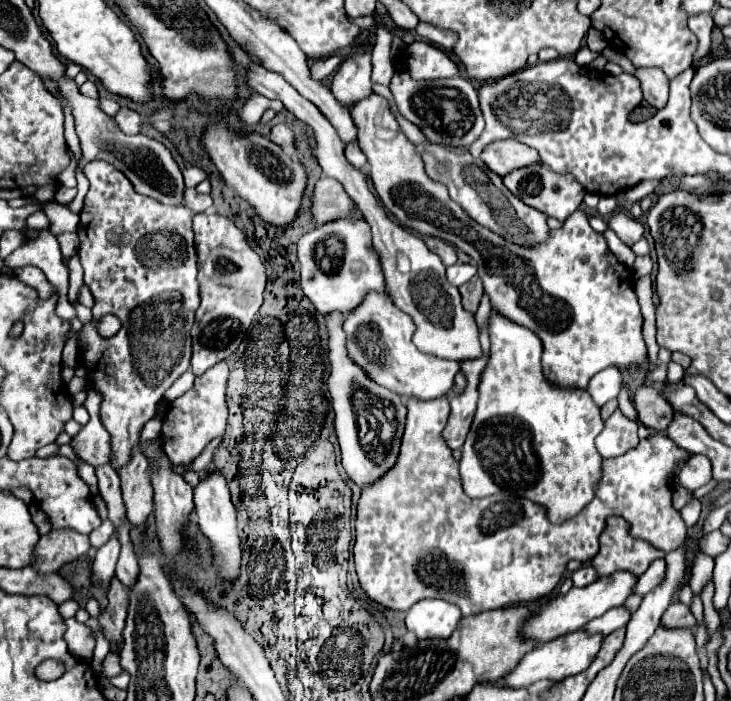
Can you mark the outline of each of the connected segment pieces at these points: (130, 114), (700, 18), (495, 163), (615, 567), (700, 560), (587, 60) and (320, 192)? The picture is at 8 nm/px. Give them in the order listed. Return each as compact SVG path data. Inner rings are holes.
M119 108L119 112L115 114L115 122L125 134L139 134L141 130L141 116L131 108Z
M701 12L701 14L693 14L689 16L689 30L697 34L699 38L699 48L697 48L697 56L695 60L703 58L705 54L709 54L709 46L711 46L711 30L713 30L715 22L711 18L711 12Z
M499 140L497 144L491 144L489 148L485 148L481 158L485 166L497 176L505 176L517 168L537 166L543 162L533 148L517 140Z
M611 516L607 520L605 532L599 538L599 552L591 560L599 577L609 576L619 570L629 570L640 577L653 560L663 558L665 552L645 544L641 540L633 540L625 528L625 520Z
M706 554L698 555L690 567L689 585L692 591L701 596L702 589L713 576L714 559Z
M583 46L581 50L577 50L577 52L573 54L573 60L575 60L579 66L589 66L589 64L591 64L591 60L593 60L593 58L597 58L597 56L599 56L597 52L591 52L589 48L585 48L585 46Z
M321 176L312 196L311 216L315 224L325 224L333 218L343 218L353 210L353 200L345 194L334 178Z

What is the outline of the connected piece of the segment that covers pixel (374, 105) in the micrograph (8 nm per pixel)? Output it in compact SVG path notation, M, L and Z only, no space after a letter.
M371 94L369 98L363 98L361 102L353 104L349 110L357 126L359 146L371 166L369 174L373 186L383 206L399 220L401 226L417 230L425 236L441 238L477 260L479 278L483 280L485 292L491 298L493 312L499 312L511 322L529 328L543 342L543 374L551 384L559 388L587 390L589 380L611 364L649 368L647 348L643 340L643 314L635 290L629 288L631 272L625 264L617 262L615 254L607 248L603 234L597 234L589 226L585 212L573 212L573 216L565 220L563 228L551 230L551 238L545 244L533 248L509 244L507 240L501 240L501 236L497 236L495 232L489 232L481 224L473 222L463 212L463 208L449 198L447 188L441 182L435 182L427 176L425 164L415 144L403 134L395 114L391 112L387 98Z

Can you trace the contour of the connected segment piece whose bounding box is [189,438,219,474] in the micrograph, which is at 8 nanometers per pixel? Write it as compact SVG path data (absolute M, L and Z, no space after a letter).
M217 438L217 440L213 440L213 442L211 442L211 444L209 444L209 446L207 446L207 448L203 450L203 454L201 454L201 456L199 456L197 460L193 460L193 462L191 462L191 466L189 466L189 468L191 468L193 472L201 474L201 472L203 472L203 470L205 470L205 468L207 468L209 464L211 464L211 456L213 456L213 448L217 446L217 442L219 442L219 438Z

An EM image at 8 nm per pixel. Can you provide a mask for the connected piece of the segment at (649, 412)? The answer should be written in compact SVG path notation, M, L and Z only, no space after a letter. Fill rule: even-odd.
M641 386L635 392L635 404L637 404L637 414L639 420L655 430L655 432L667 432L669 424L673 422L673 408L671 404L661 396L659 390Z

